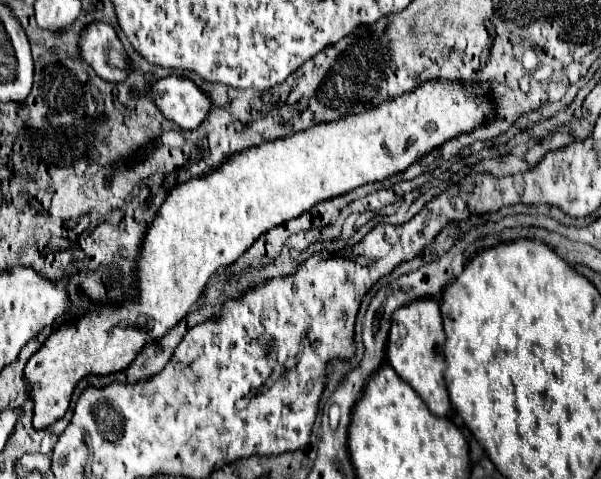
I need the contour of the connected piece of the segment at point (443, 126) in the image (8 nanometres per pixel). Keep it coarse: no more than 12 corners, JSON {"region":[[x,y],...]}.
{"region":[[435,80],[175,186],[139,298],[89,306],[27,362],[33,428],[125,370],[207,280],[319,202],[477,128]]}

